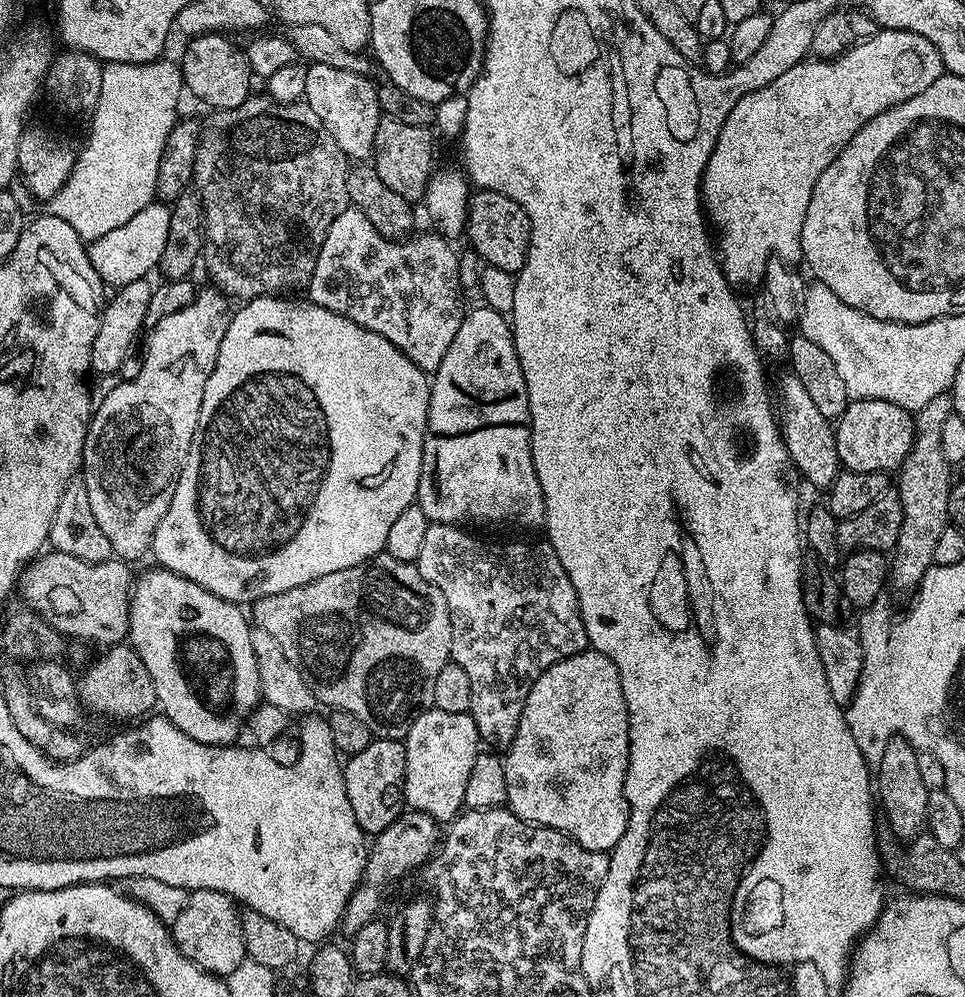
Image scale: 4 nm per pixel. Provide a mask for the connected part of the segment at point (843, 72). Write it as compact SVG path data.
M885 28L873 32L868 39L861 40L859 44L853 44L847 52L835 56L832 60L805 58L799 64L790 66L790 70L786 70L786 74L774 78L774 82L770 82L770 86L762 86L753 92L747 92L741 100L733 103L728 116L724 117L724 125L718 134L718 142L710 154L710 162L706 162L704 180L700 183L700 195L704 201L706 219L718 237L720 269L733 289L741 290L740 288L748 288L751 284L759 285L763 281L764 271L769 260L773 258L793 266L799 265L803 261L802 222L806 222L806 206L810 206L810 198L814 194L814 186L818 182L818 178L822 178L822 170L826 170L826 166L830 166L830 162L834 162L834 158L838 158L838 154L842 154L842 150L846 150L850 138L854 138L854 134L858 130L862 130L862 126L866 126L866 122L870 122L870 118L914 98L914 94L922 94L922 90L926 90L926 86L938 82L938 78L943 75L945 75L944 63L938 50L929 40L922 38L922 34L914 34L897 28Z

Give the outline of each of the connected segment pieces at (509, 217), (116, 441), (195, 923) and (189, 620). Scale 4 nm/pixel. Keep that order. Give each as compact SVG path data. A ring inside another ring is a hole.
M476 190L468 201L466 241L484 259L483 263L513 274L519 273L528 257L530 222L526 210L506 194Z
M215 286L201 287L197 291L196 297L182 310L177 310L175 314L170 314L158 322L158 326L147 329L148 341L144 344L144 352L140 356L140 369L135 378L130 378L117 383L117 388L112 388L104 396L104 401L95 405L92 413L92 421L88 423L88 433L84 439L84 458L82 461L82 479L86 486L86 494L90 497L90 510L94 513L94 518L98 521L98 527L102 529L102 534L106 534L106 539L110 541L113 553L125 562L140 560L145 555L149 555L154 530L158 530L158 522L162 522L162 514L170 510L170 498L174 498L176 483L180 477L180 471L184 469L184 459L188 456L190 442L194 438L194 430L198 426L198 414L202 410L202 398L206 394L206 382L210 382L210 374L214 374L214 366L218 362L218 350L222 350L222 338L226 338L226 330L232 321L234 311L229 297L225 296L219 288Z
M209 888L189 891L185 909L170 926L172 940L179 946L182 954L190 958L190 962L213 976L228 978L228 975L238 971L240 963L245 963L246 960L240 913L237 901L224 892Z
M159 566L153 567L153 569L153 572L144 572L141 576L139 573L138 579L135 581L132 590L132 605L130 606L128 640L131 648L138 654L138 658L142 658L143 664L146 665L146 671L150 673L150 682L154 682L154 694L159 711L164 719L169 720L174 726L178 726L178 730L182 730L182 734L194 738L194 742L219 744L221 746L235 745L239 741L236 739L239 738L240 732L242 736L245 731L248 716L262 700L260 683L258 682L258 662L254 658L254 646L250 646L252 628L250 627L249 617L241 605L231 604L228 600L210 594L210 590L198 586L198 582L190 582L186 578L182 578L173 572L167 572L165 568Z

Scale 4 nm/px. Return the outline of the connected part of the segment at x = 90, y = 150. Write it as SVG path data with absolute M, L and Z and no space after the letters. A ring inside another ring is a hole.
M168 58L152 60L149 64L104 64L102 67L102 90L98 94L98 106L90 114L92 133L88 136L88 145L82 150L79 149L70 178L62 186L62 190L58 190L58 194L54 194L52 199L47 201L47 211L53 216L62 218L62 222L70 222L70 226L74 226L74 230L79 234L81 240L91 242L102 238L102 234L107 234L109 230L118 230L118 226L130 222L130 218L134 218L134 214L138 214L138 210L142 210L147 204L153 203L157 199L158 161L162 159L162 146L166 146L166 138L176 124L178 119L176 107L180 104L180 95L185 95L185 92L184 75L180 73L179 63L172 61L171 64Z

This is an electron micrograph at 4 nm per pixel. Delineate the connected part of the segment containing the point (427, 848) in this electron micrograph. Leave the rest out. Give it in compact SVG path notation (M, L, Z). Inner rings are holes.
M405 810L400 817L386 830L375 833L373 842L368 848L368 860L364 863L364 875L359 886L352 891L348 905L344 908L344 919L342 921L343 931L355 934L362 930L371 920L377 919L380 903L384 900L384 891L391 886L395 880L403 878L407 872L423 869L424 865L432 859L438 845L442 840L442 828L437 820L430 818L425 812L413 812Z

